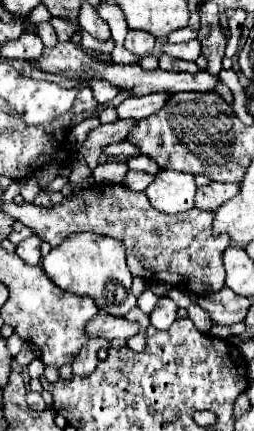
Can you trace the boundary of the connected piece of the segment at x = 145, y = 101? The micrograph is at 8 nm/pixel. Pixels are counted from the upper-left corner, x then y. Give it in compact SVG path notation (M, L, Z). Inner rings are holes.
M151 92L151 94L139 96L139 98L127 98L119 104L117 114L119 114L119 118L141 120L141 118L147 118L147 116L159 112L171 96L173 96L171 92Z

